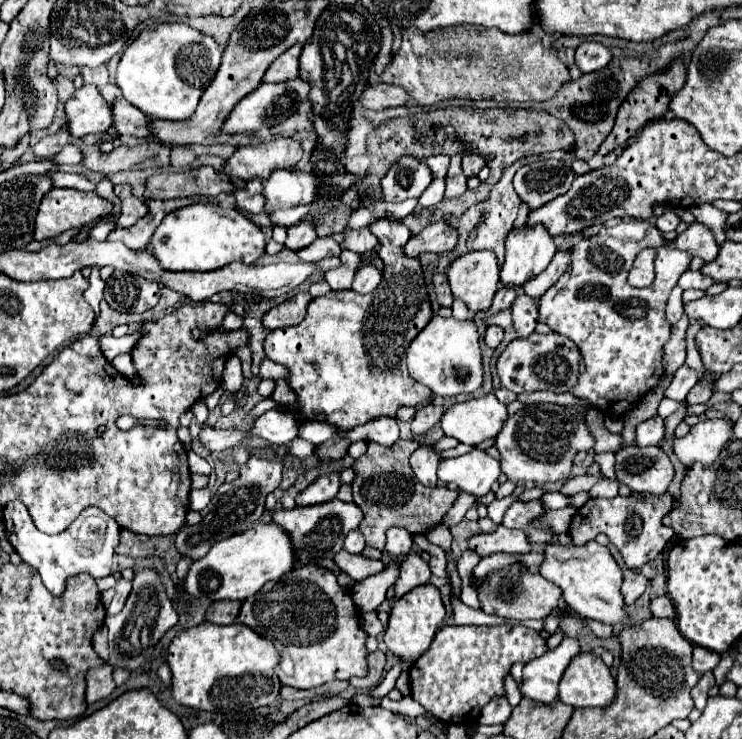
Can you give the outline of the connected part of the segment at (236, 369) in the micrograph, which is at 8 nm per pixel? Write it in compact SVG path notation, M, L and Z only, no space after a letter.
M231 356L227 358L225 362L225 370L223 370L223 380L221 380L221 386L223 390L229 390L229 392L235 392L243 386L243 372L241 372L241 362Z

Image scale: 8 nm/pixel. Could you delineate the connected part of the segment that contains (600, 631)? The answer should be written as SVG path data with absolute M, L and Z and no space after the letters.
M587 620L587 626L589 626L599 638L613 636L613 626L609 626L609 624L603 624L603 622L597 622L597 620Z

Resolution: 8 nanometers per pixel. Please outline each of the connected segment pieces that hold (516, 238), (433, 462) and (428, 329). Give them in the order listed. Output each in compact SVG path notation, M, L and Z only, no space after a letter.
M541 226L511 230L505 242L505 262L501 266L501 282L521 288L527 280L541 274L557 252L553 238Z
M419 446L417 452L413 452L411 456L411 468L413 474L417 476L417 480L423 486L437 486L437 466L439 466L441 458L435 450L431 450L429 446Z
M433 316L407 350L407 368L413 380L425 384L437 396L475 392L483 382L479 332L473 320Z

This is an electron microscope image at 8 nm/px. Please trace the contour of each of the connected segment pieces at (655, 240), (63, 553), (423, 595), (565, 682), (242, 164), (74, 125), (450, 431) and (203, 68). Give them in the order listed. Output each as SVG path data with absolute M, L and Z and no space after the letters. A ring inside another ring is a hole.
M625 220L619 224L617 230L613 232L613 228L607 228L597 236L581 240L573 248L573 262L569 270L539 298L539 320L545 322L553 332L569 336L581 348L585 372L579 376L577 388L573 388L571 392L575 396L591 400L591 404L597 406L601 412L623 416L629 406L635 404L651 388L655 388L665 374L661 366L661 350L671 334L671 326L665 320L665 304L679 276L689 268L691 256L689 252L665 248L665 238L661 236L661 232L657 232L657 228L653 228L653 222ZM643 248L657 248L655 282L649 288L633 288L627 282L627 274L633 266L635 256Z
M13 500L11 504L7 504L3 508L3 516L5 516L5 534L7 540L11 542L11 546L15 548L15 552L23 558L25 564L29 564L31 568L35 568L41 578L45 588L53 594L53 596L61 596L63 588L65 588L65 580L73 574L81 574L87 572L93 578L103 578L111 574L111 560L115 554L115 548L119 544L119 534L121 534L121 526L111 518L105 516L105 512L101 512L101 508L85 508L61 534L57 536L49 536L43 534L35 528L25 504L21 504L19 500Z
M433 584L417 586L413 592L407 592L403 598L397 598L393 602L391 614L389 614L389 624L385 628L385 644L387 648L401 660L401 662L415 662L423 652L427 652L435 632L445 620L445 606L441 602L441 594Z
M577 654L559 682L559 700L573 708L605 706L613 702L613 696L615 680L595 654Z
M277 138L271 142L241 146L227 162L223 172L229 178L267 180L273 170L293 168L303 156L301 144L293 138Z
M83 86L71 94L65 102L67 114L67 130L75 138L83 138L87 134L103 134L109 126L113 126L111 106L103 100L97 86Z
M495 394L453 404L441 418L441 428L447 436L463 444L477 446L487 438L495 438L507 420L507 408Z
M161 24L157 28L145 28L133 44L125 50L119 66L117 66L117 86L123 92L123 98L131 102L135 108L139 108L149 118L161 118L161 120L187 120L193 116L201 94L211 84L217 68L221 64L221 52L217 48L217 42L197 32L195 28L187 24Z

